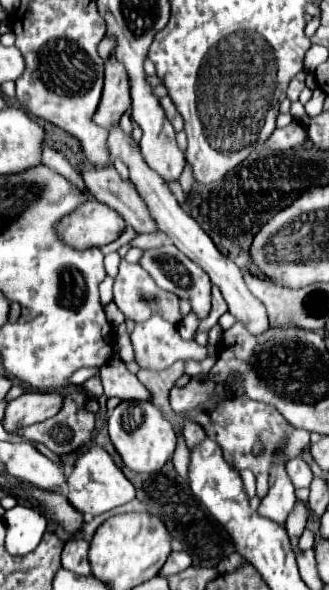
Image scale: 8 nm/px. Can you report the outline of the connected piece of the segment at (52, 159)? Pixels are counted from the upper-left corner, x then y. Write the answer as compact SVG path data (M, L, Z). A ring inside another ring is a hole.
M44 147L42 161L44 161L44 165L52 167L54 171L58 171L58 173L64 175L66 179L70 179L70 183L74 183L74 187L78 187L78 189L83 192L88 192L87 188L84 187L82 177L78 175L78 171L68 163L68 159L66 159L60 151L54 151L54 149L50 149L50 147Z

